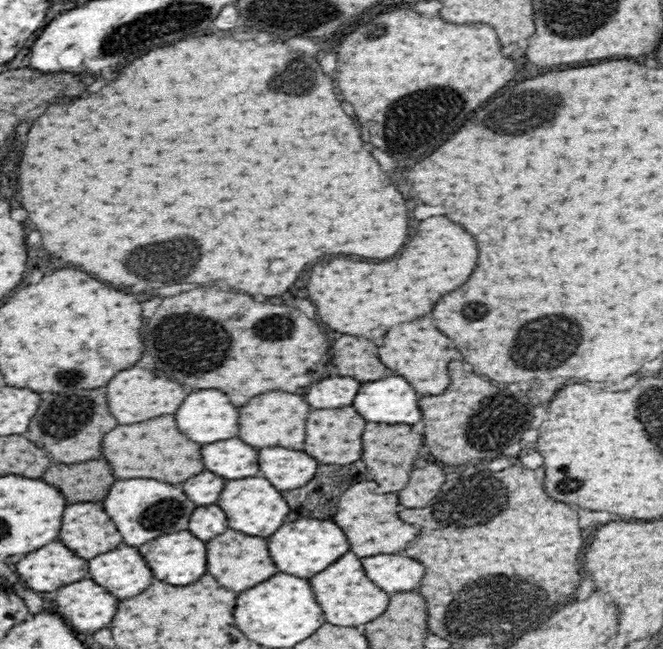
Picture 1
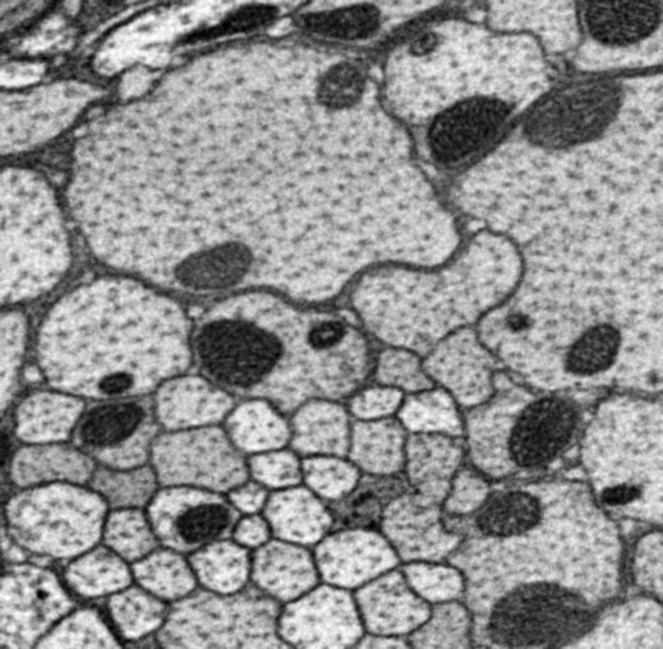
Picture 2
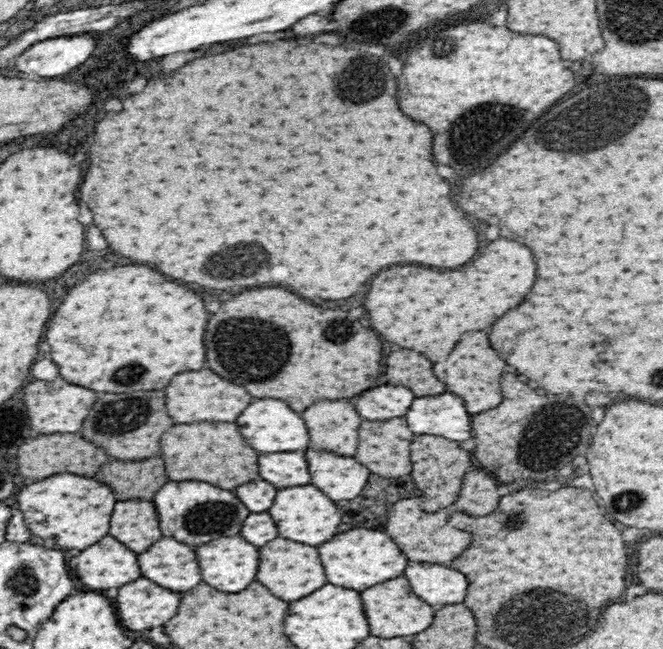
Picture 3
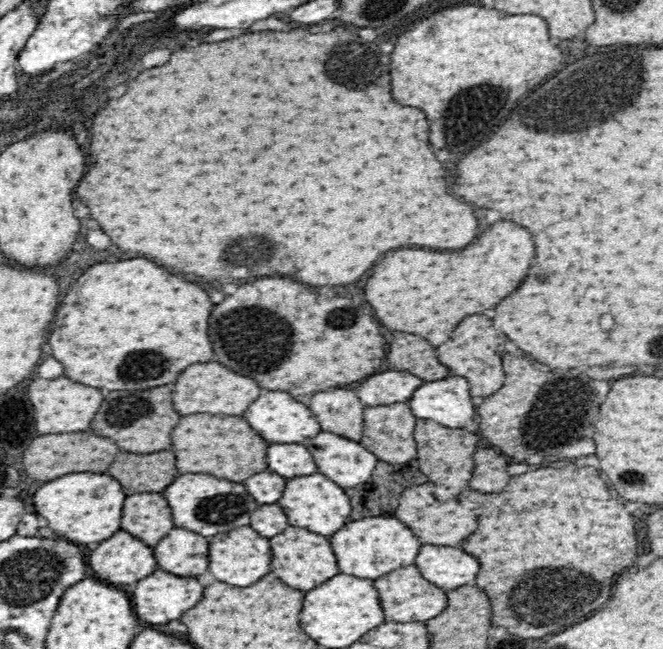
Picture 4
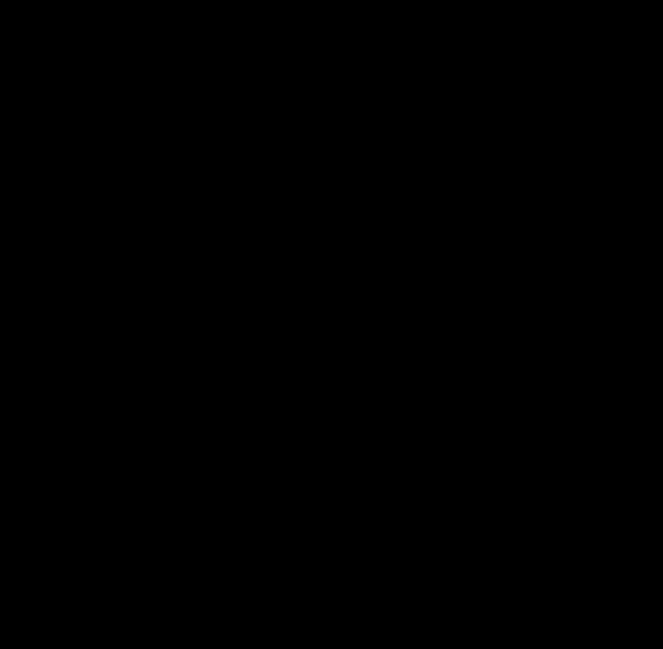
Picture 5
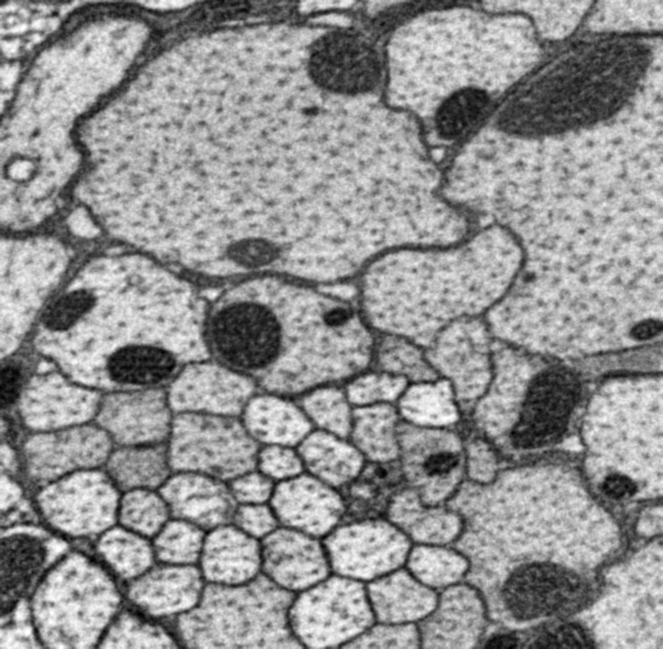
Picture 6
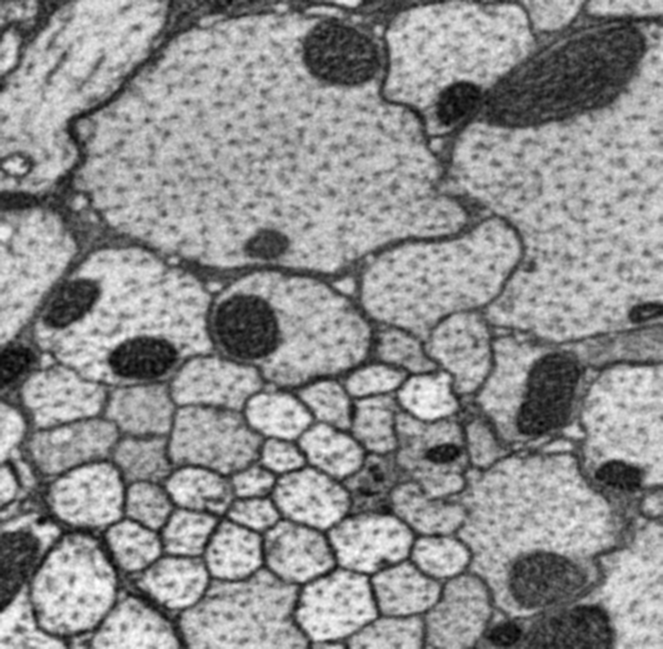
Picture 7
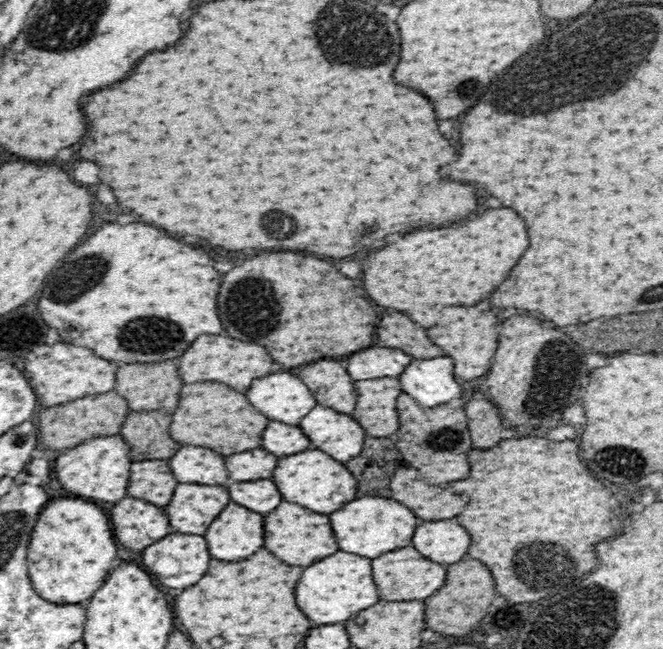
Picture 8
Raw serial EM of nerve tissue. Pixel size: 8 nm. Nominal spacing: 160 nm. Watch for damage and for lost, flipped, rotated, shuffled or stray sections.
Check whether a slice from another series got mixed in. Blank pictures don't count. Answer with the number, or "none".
none

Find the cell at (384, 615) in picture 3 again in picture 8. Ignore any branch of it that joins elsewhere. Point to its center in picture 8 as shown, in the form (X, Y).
(405, 576)

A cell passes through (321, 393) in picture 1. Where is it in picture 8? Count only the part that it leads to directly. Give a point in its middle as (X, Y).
(376, 362)

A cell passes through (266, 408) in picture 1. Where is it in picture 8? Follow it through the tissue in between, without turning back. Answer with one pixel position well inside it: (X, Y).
(334, 388)

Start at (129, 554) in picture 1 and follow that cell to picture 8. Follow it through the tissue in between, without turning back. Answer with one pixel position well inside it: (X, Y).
(193, 509)

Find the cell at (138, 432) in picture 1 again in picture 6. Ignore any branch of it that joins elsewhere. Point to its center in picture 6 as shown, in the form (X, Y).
(220, 447)

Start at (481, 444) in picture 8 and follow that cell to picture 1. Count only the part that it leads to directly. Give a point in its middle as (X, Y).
(427, 478)

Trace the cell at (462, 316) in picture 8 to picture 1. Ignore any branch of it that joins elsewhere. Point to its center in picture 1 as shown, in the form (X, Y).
(417, 351)

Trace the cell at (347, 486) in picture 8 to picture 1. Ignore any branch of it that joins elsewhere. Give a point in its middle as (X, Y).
(254, 505)

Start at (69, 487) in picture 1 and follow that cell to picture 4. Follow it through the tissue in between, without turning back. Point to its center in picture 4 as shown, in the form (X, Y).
(138, 473)

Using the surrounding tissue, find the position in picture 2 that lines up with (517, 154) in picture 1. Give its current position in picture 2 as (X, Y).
(558, 168)

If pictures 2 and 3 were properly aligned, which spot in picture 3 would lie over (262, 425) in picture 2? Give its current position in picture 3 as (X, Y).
(267, 424)

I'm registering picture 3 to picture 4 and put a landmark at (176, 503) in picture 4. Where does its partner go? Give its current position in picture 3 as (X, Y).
(172, 507)

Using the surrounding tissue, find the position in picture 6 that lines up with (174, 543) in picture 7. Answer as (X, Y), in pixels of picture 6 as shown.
(176, 547)

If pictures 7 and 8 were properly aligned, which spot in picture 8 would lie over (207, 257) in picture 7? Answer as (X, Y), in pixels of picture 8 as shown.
(209, 239)

